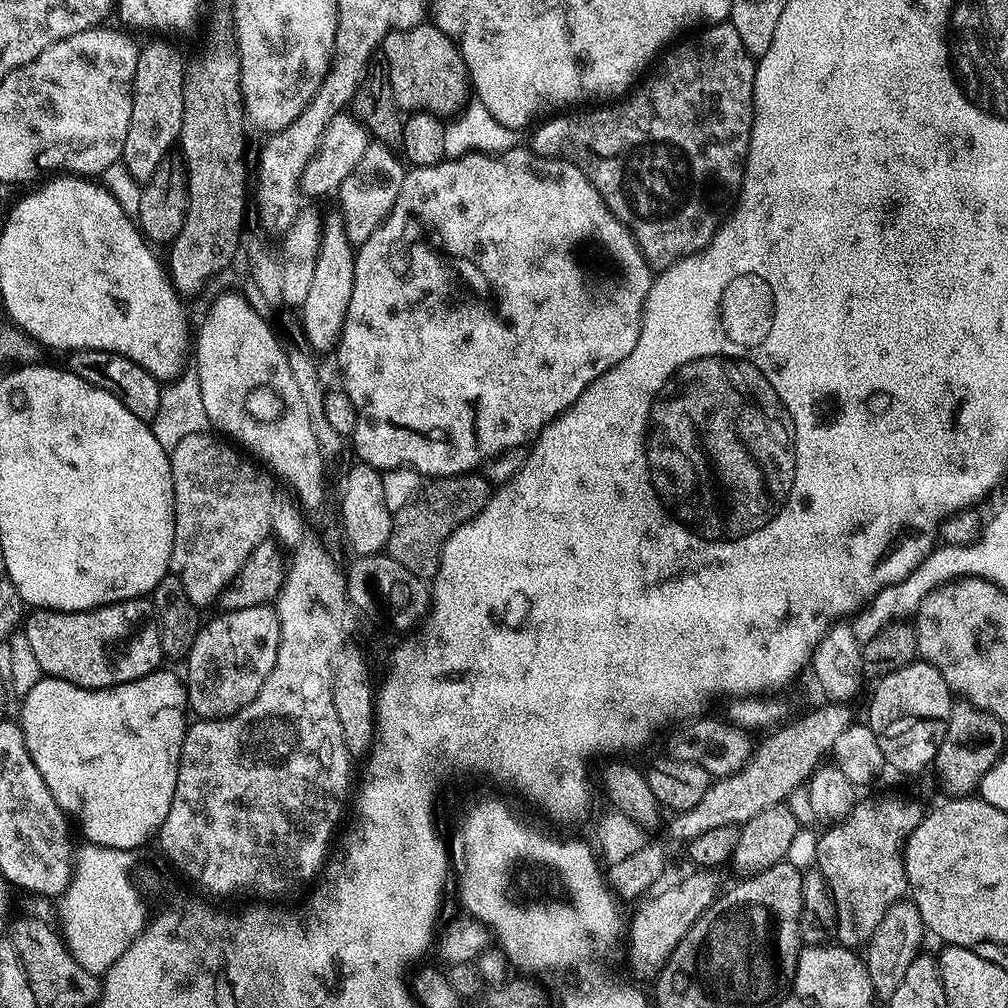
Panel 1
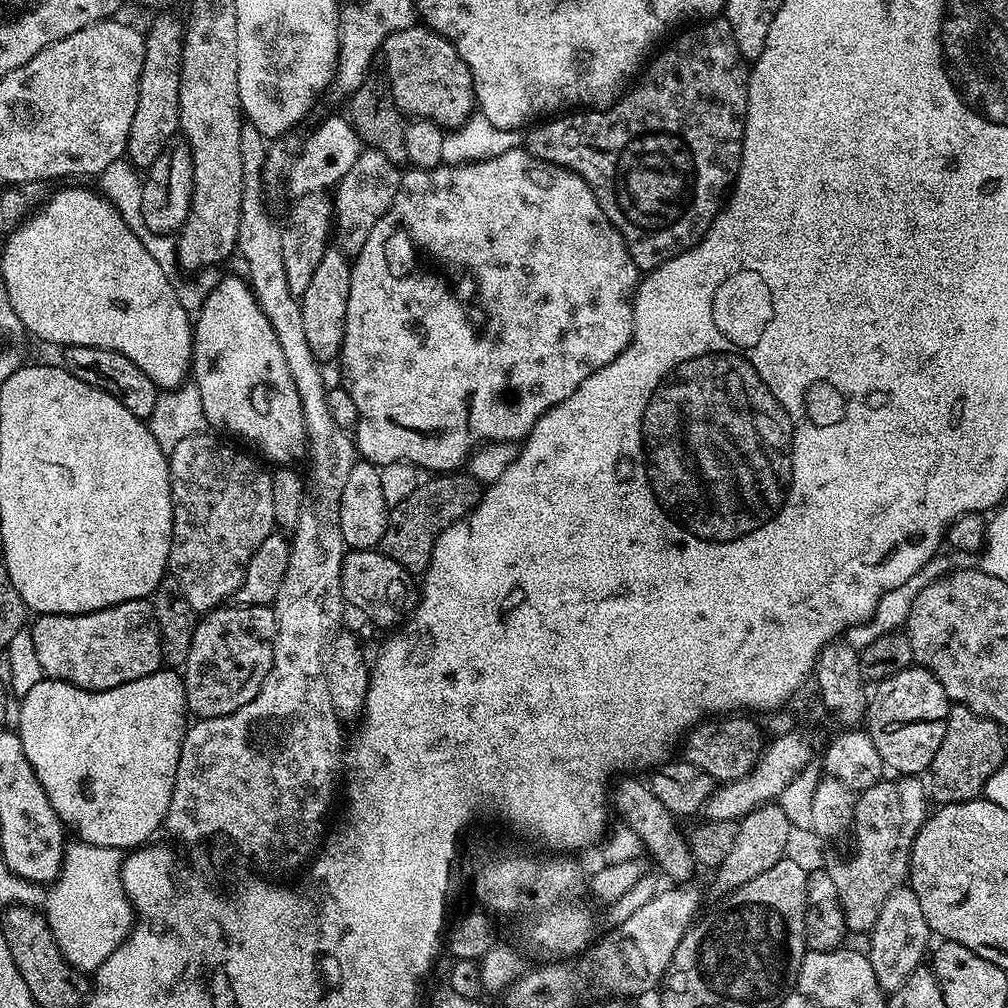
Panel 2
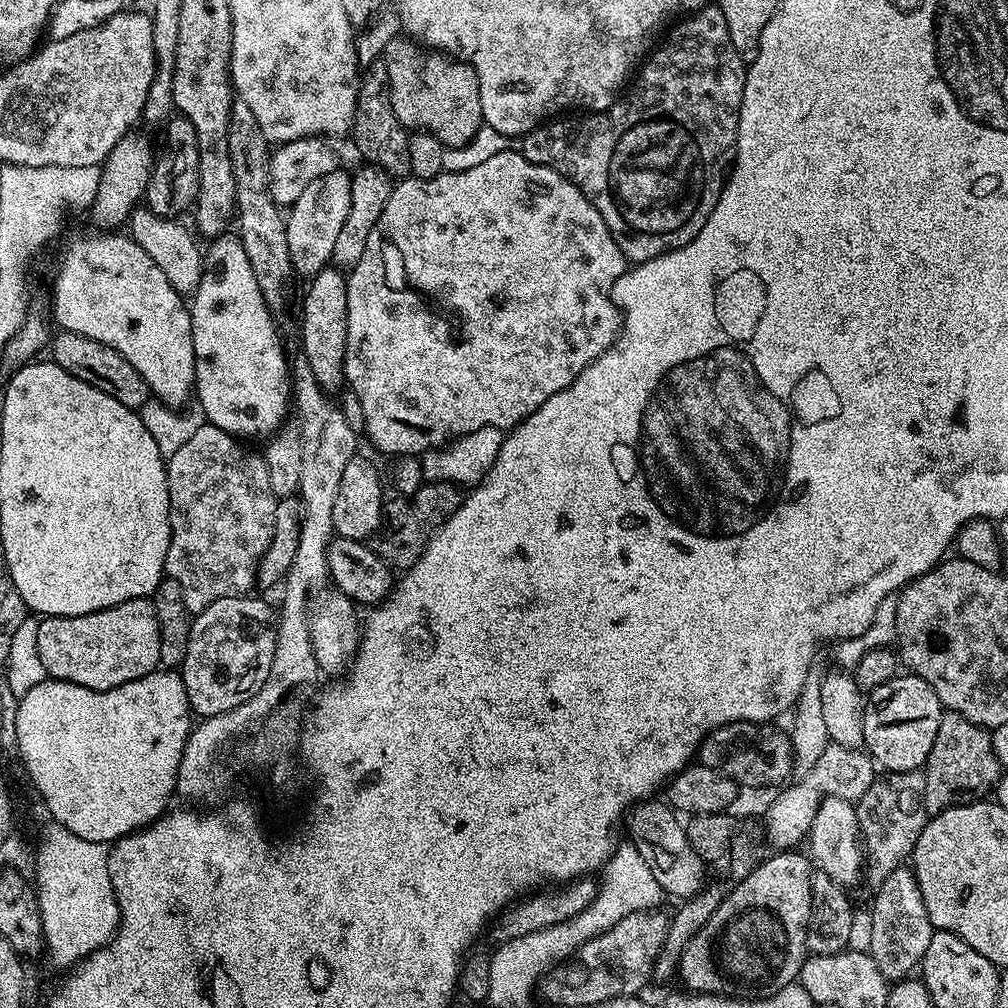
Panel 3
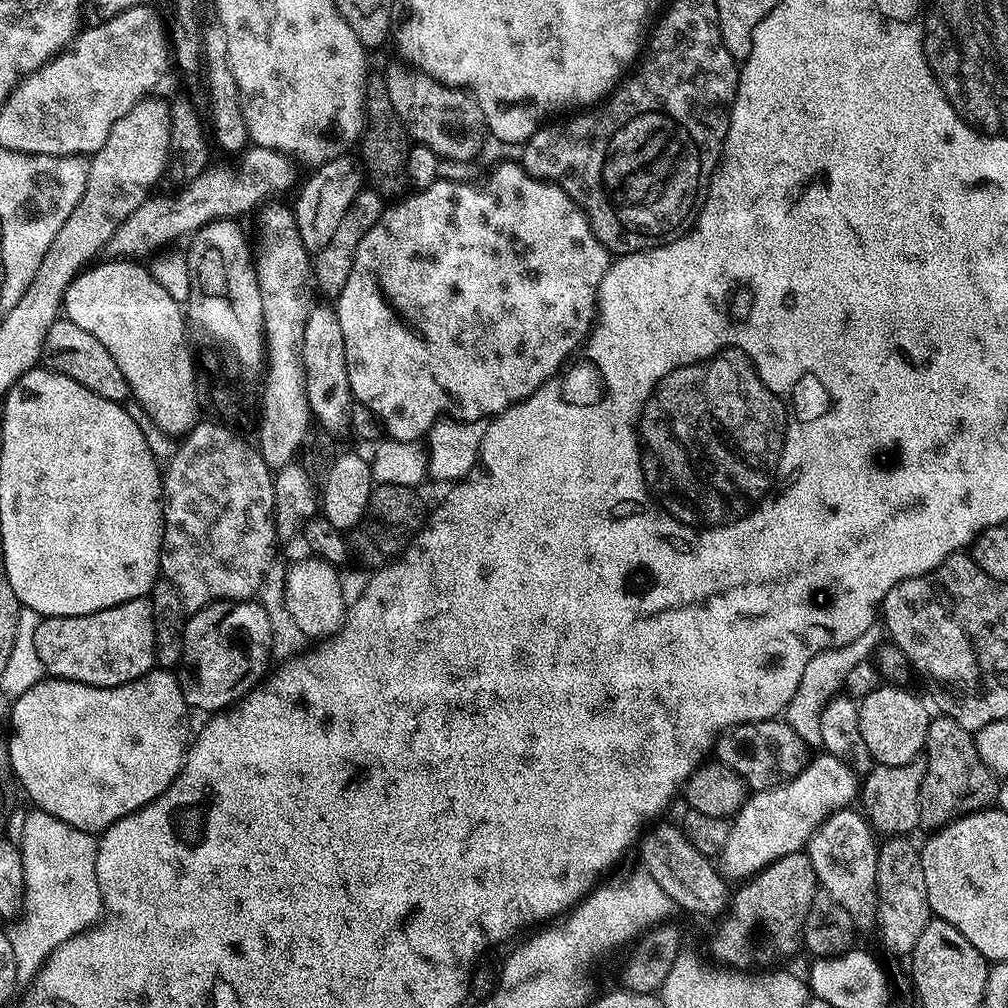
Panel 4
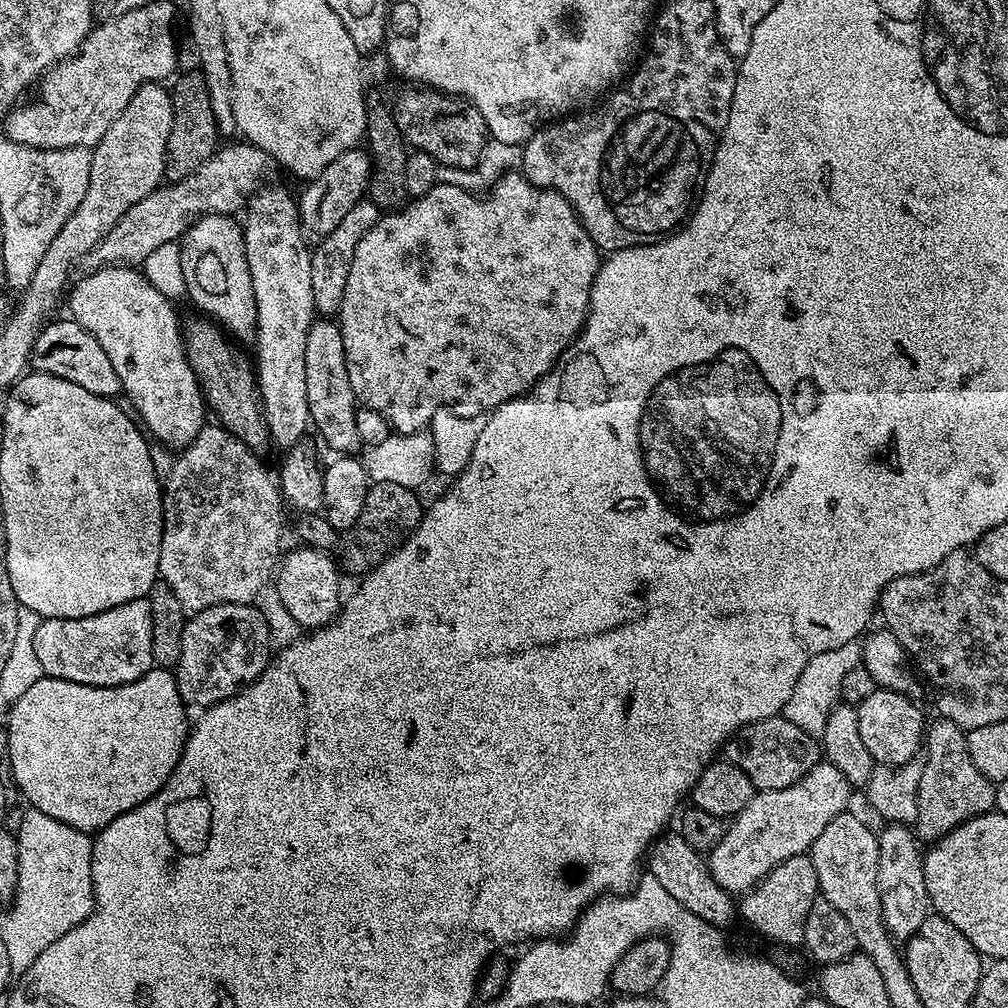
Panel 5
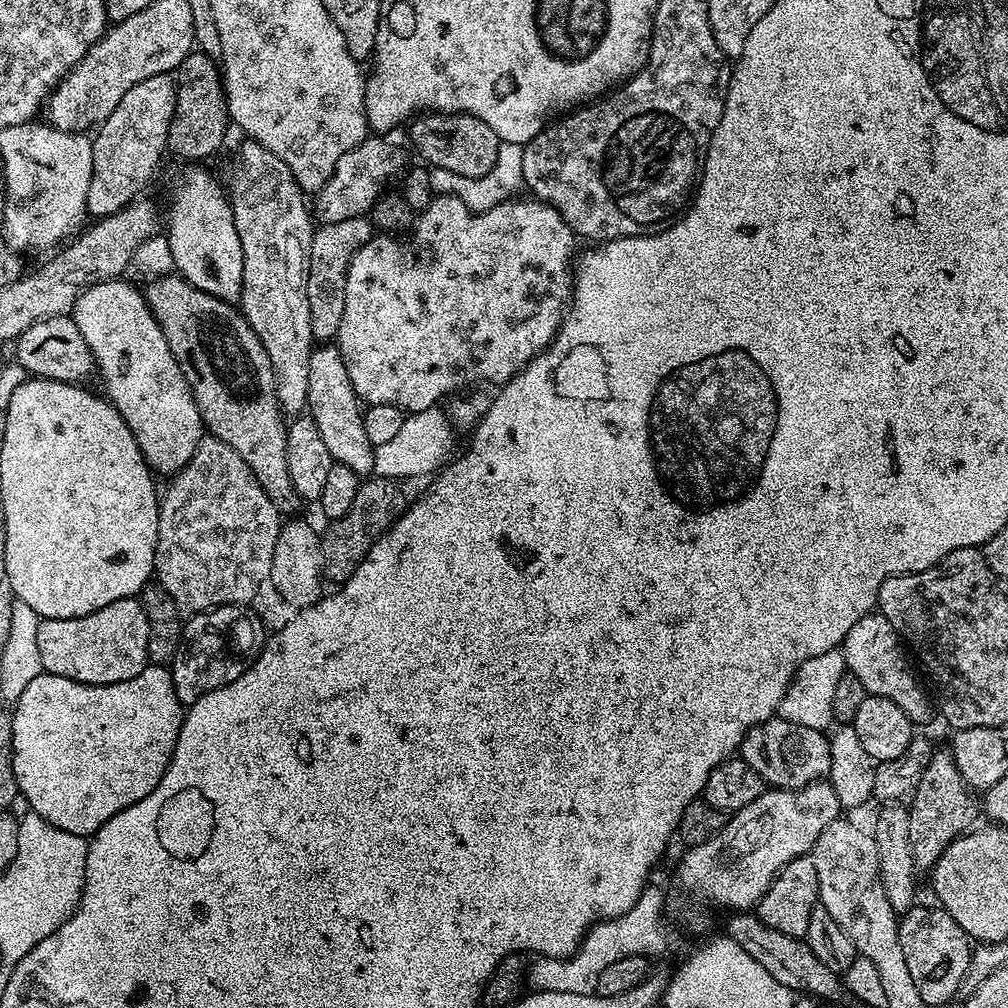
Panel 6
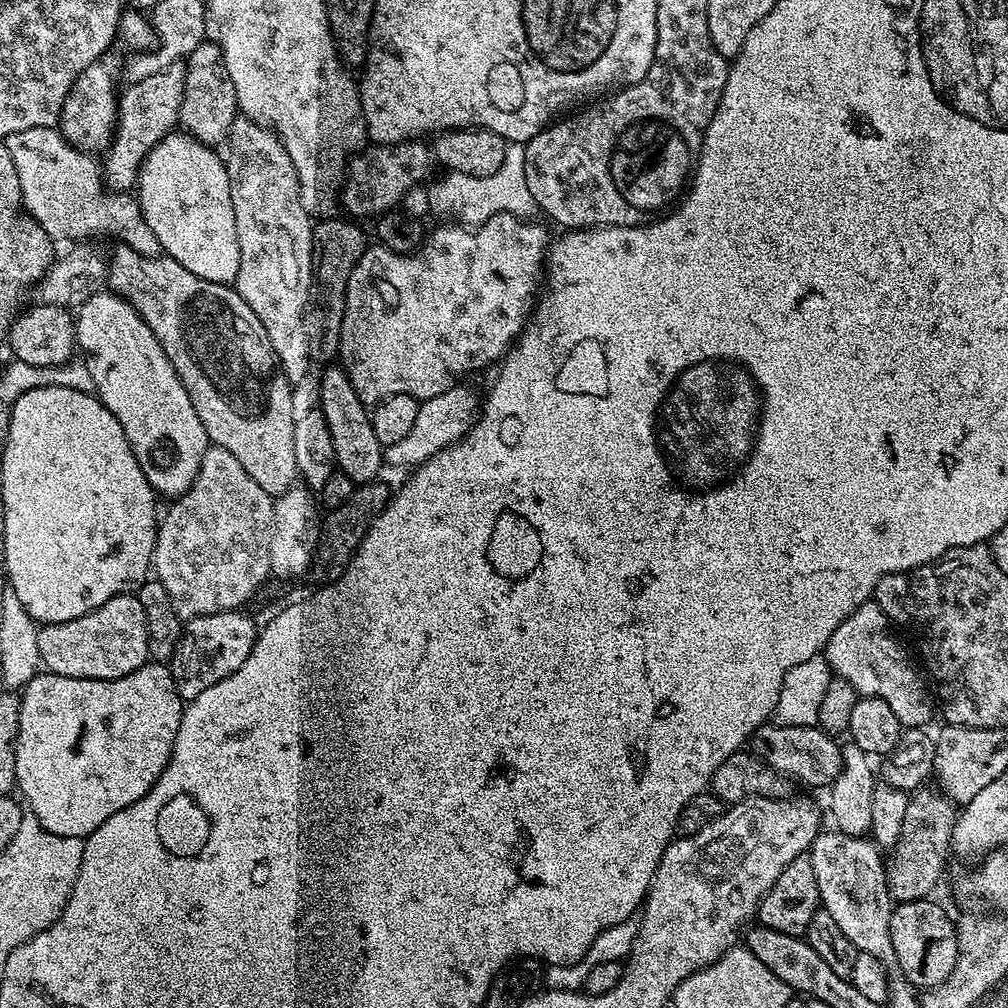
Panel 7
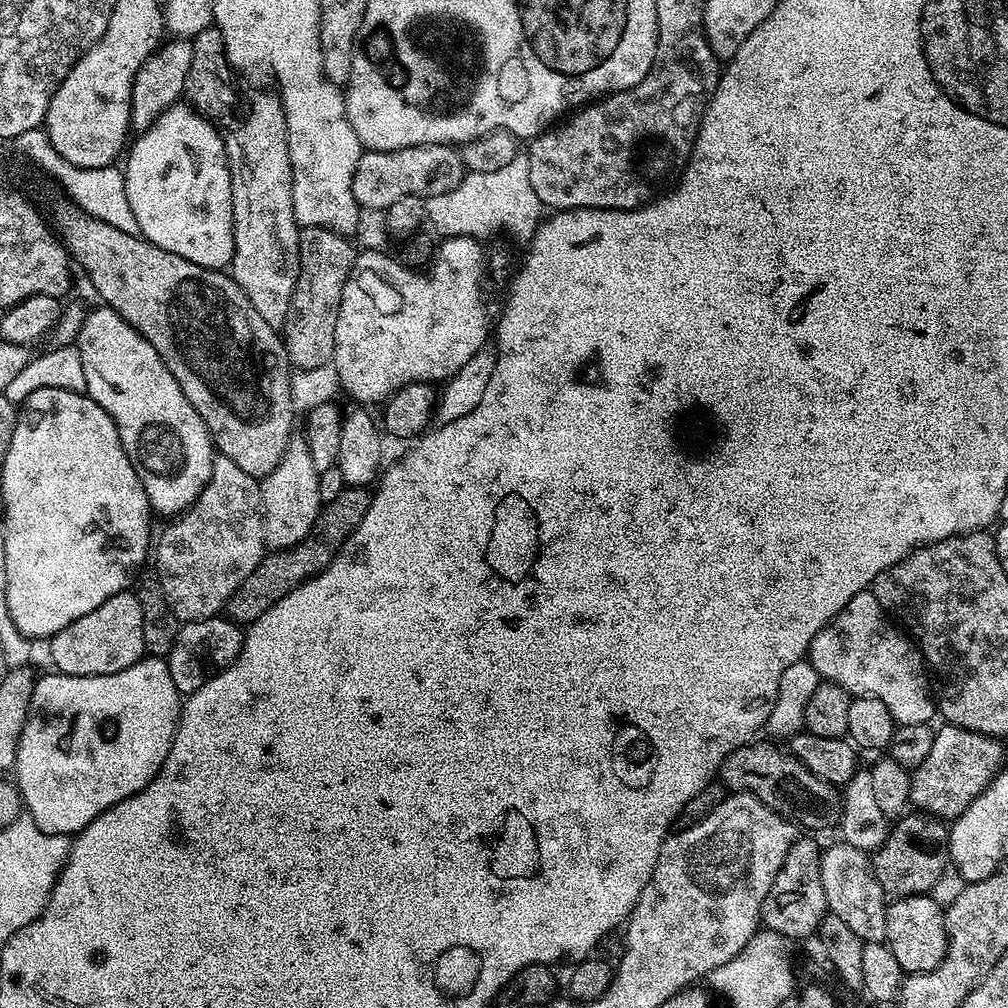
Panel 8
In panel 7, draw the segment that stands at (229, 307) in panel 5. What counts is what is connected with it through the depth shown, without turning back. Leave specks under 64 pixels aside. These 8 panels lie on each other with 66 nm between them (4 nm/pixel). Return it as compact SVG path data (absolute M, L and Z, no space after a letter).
M173 130L168 135L163 136L158 143L152 148L152 153L144 159L144 164L140 168L140 179L138 181L138 203L140 212L144 216L145 224L154 234L154 238L160 240L161 249L166 250L167 255L175 256L178 262L182 262L186 266L186 270L190 270L194 274L198 274L198 278L206 278L206 282L218 282L219 284L235 285L236 275L238 274L238 258L240 251L238 250L238 232L234 228L232 222L232 211L234 210L234 202L232 201L232 187L230 186L230 178L227 176L228 165L222 159L215 147L203 144L198 137L189 134L184 130Z

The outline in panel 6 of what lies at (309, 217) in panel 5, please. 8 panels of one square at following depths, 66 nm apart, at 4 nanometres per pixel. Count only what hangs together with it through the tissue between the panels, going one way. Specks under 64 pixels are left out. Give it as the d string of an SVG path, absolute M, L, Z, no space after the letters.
M369 135L358 146L354 146L354 150L346 150L346 154L338 158L338 166L334 166L330 178L314 196L314 216L320 224L342 222L355 216L368 216L391 185L388 183L405 171L403 150L387 144L384 140L387 139L383 135Z

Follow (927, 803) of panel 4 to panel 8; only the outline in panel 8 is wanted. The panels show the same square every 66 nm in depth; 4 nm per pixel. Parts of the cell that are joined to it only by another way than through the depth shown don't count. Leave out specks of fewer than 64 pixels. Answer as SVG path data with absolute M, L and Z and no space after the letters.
M924 810L909 811L891 825L884 845L870 856L872 872L882 886L885 897L923 896L933 891L931 888L939 882L940 875L944 872L944 860L946 864L946 841L950 832L943 826L945 827L936 816Z

